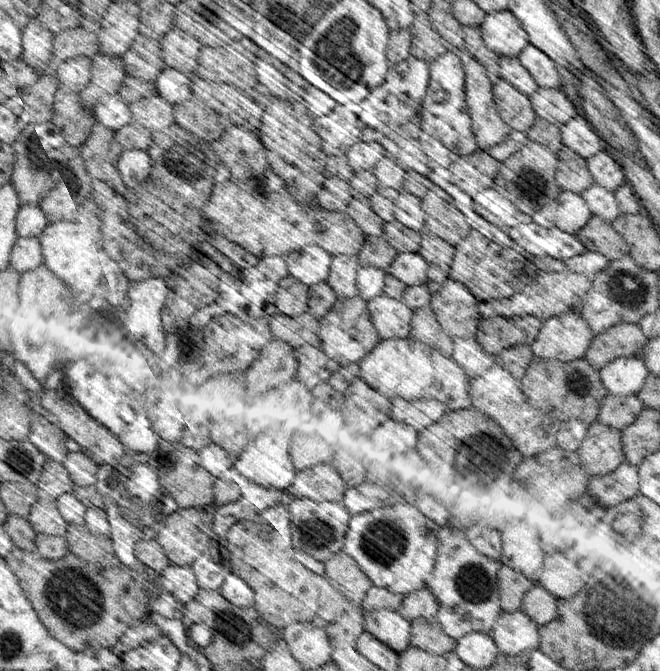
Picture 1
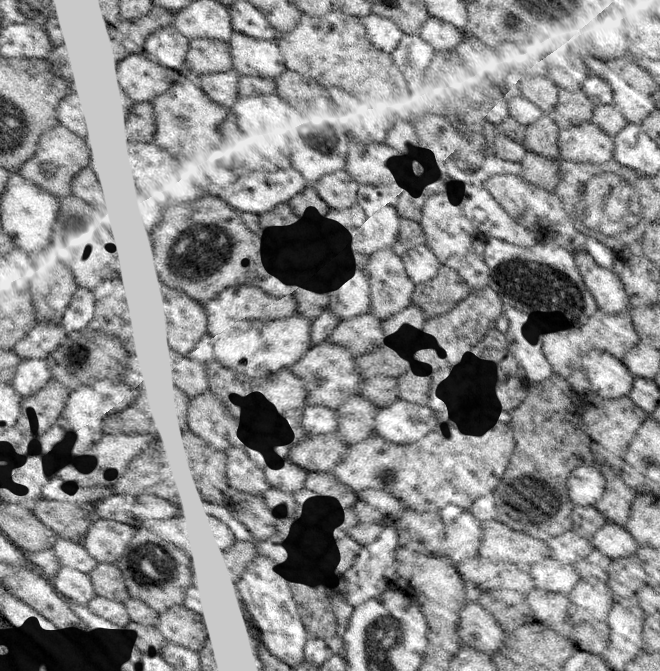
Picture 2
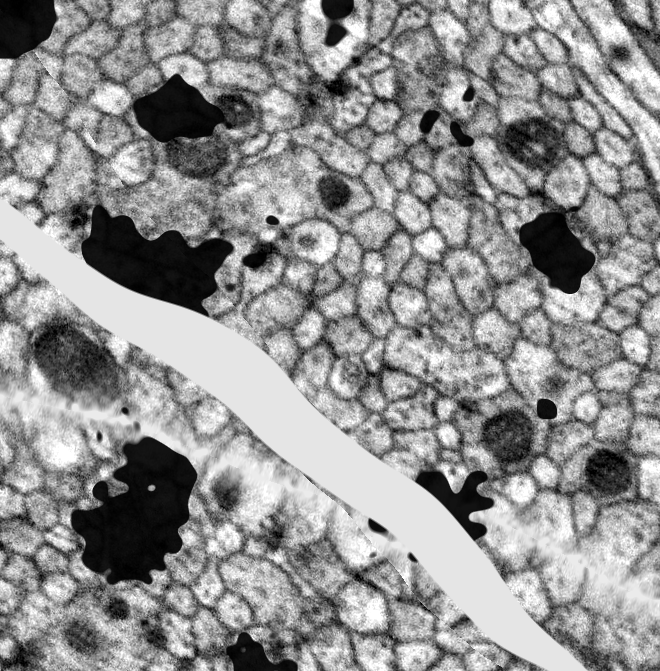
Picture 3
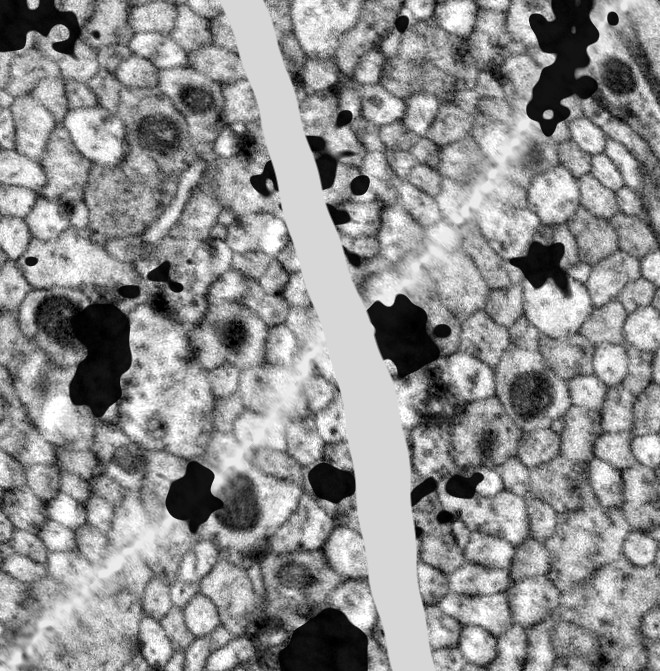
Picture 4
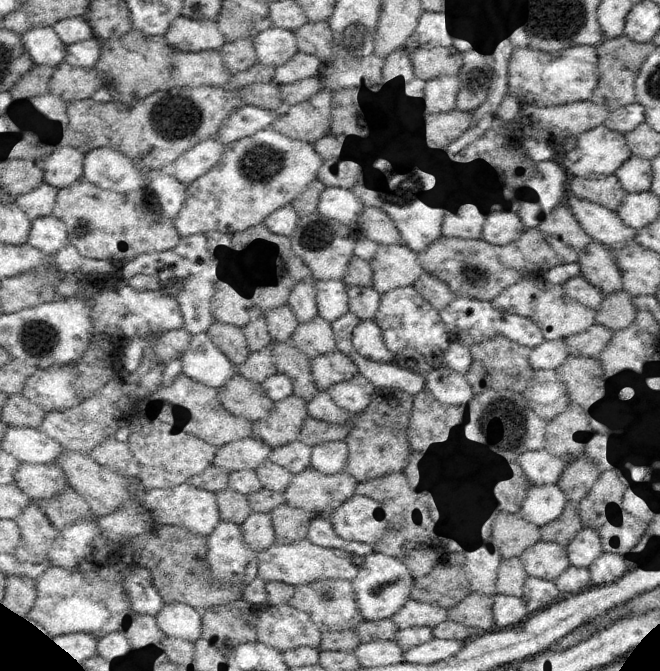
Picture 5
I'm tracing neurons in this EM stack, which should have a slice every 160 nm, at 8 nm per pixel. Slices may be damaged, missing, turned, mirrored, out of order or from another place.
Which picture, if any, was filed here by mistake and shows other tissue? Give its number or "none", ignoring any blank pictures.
none

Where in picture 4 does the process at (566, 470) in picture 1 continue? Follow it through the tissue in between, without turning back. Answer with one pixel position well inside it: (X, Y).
(534, 448)

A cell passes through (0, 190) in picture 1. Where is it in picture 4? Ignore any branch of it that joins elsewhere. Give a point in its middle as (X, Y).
(10, 167)

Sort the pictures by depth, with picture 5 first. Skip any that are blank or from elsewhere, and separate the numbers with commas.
5, 4, 3, 2, 1

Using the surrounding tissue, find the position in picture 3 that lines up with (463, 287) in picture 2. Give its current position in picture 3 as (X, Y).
(170, 388)

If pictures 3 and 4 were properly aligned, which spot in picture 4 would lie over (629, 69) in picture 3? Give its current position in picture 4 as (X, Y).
(627, 94)

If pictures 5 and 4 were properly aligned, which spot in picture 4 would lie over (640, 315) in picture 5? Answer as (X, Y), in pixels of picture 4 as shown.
(554, 567)

